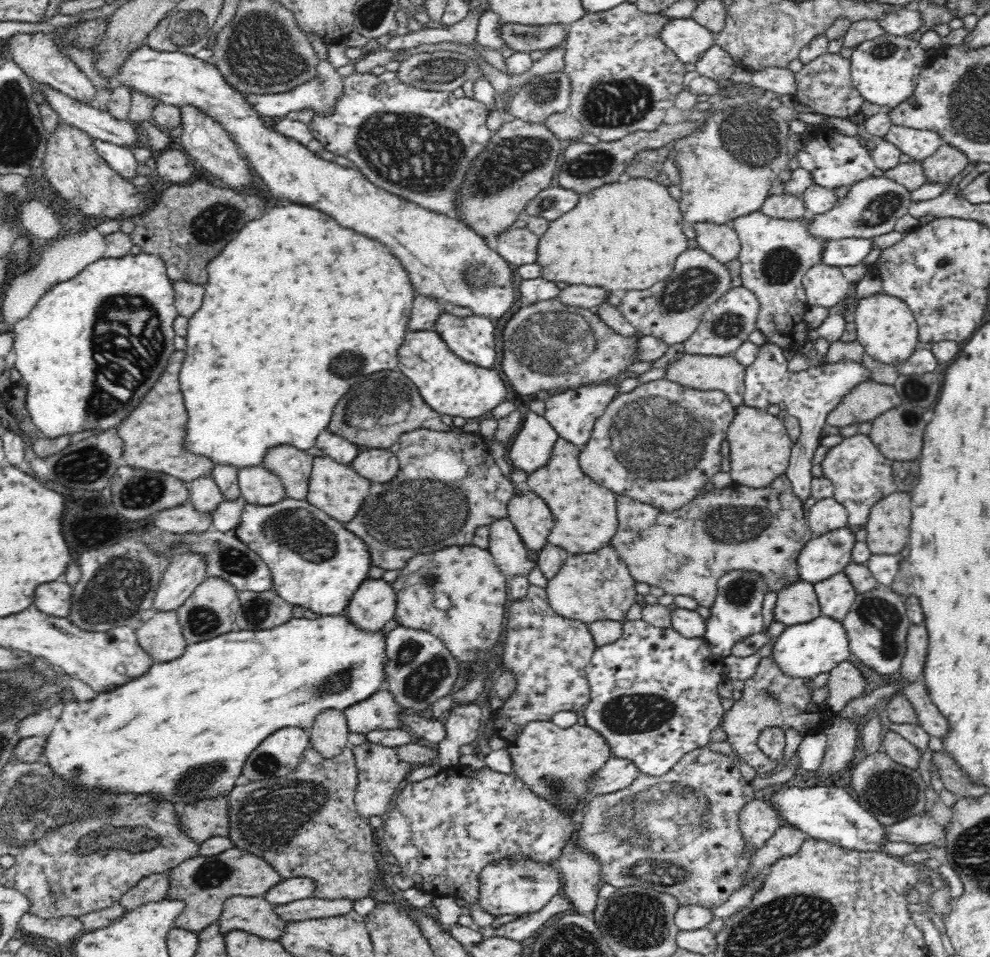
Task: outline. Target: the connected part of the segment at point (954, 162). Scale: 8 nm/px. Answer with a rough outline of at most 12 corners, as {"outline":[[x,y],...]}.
{"outline":[[943,145],[921,163],[926,183],[945,185],[969,162]]}

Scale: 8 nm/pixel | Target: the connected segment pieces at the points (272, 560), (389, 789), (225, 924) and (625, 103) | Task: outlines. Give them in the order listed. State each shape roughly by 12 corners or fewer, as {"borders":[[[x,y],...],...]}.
{"borders":[[[307,500],[244,504],[235,535],[271,591],[343,614],[367,545]],[[367,741],[352,749],[357,811],[388,810],[412,764],[395,747]],[[230,897],[217,920],[241,930],[278,940],[282,922],[264,897]],[[626,1],[568,25],[568,111],[621,140],[662,126],[685,64]]]}

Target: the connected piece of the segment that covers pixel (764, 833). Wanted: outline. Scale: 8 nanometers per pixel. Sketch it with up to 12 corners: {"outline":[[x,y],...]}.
{"outline":[[762,799],[739,812],[744,856],[750,857],[780,827],[778,813]]}

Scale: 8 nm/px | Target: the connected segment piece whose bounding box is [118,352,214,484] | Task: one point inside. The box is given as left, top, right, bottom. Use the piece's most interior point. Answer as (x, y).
(152, 434)

